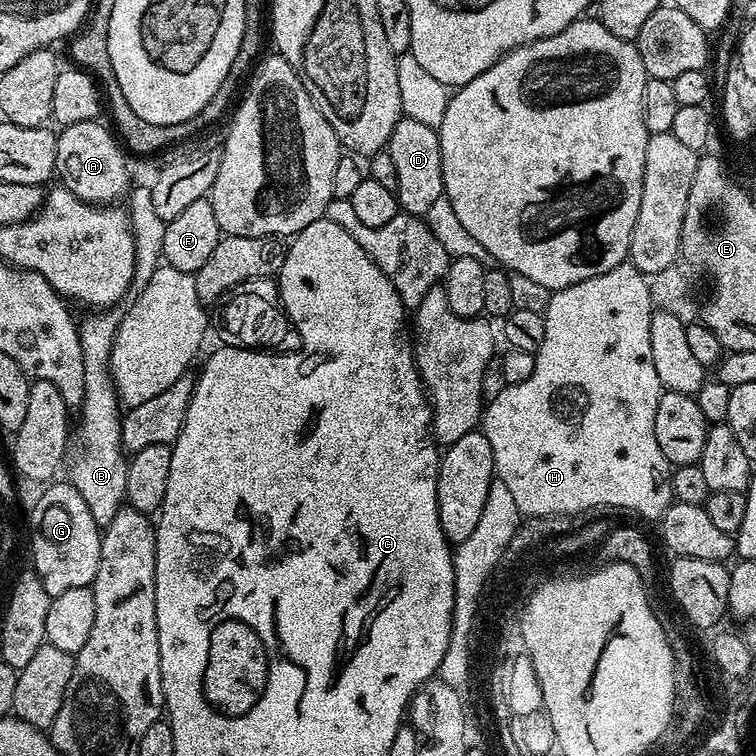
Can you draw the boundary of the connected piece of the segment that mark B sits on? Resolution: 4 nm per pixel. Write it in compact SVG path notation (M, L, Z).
M96 310L88 315L92 316L81 319L78 324L86 386L84 400L78 409L80 425L77 428L75 425L74 428L74 451L67 465L69 468L66 480L75 486L82 498L86 498L86 506L90 506L94 522L107 526L114 514L118 514L125 505L128 473L128 460L122 443L122 405L116 395L116 383L112 381L108 366L114 338L118 334L121 313L116 310Z

